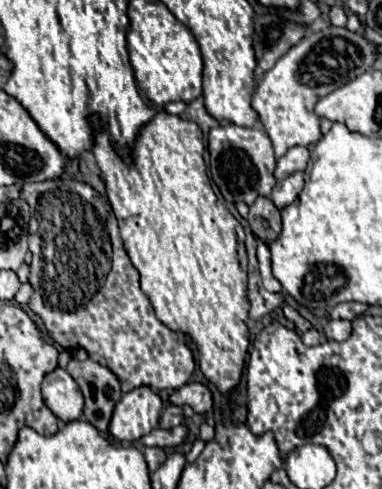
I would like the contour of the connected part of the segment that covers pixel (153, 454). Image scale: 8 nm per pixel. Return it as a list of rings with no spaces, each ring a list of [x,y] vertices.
[[[146,447],[144,455],[146,455],[146,463],[148,463],[150,473],[154,473],[164,463],[164,459],[166,459],[164,449],[160,449],[160,447]]]

